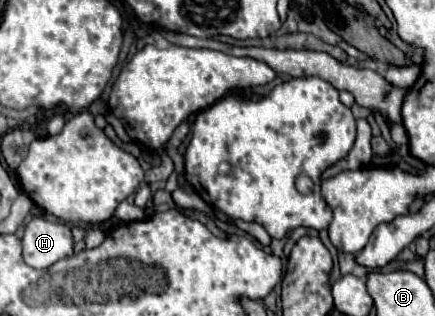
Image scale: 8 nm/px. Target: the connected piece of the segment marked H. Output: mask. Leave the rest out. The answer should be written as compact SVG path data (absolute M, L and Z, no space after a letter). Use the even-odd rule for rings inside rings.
M36 216L22 236L24 262L36 270L50 268L58 260L74 254L72 230L56 220Z

